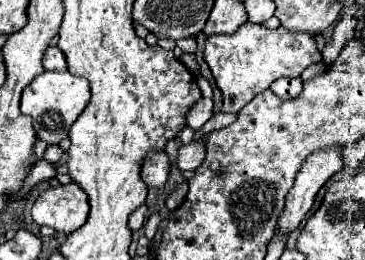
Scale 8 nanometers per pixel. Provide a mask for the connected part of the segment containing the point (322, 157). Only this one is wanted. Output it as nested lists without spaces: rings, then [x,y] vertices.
[[[326,148],[326,150],[314,152],[306,160],[306,164],[302,166],[302,170],[296,176],[292,190],[286,196],[286,208],[282,210],[282,214],[278,218],[274,236],[280,232],[290,236],[290,232],[300,226],[302,218],[312,208],[318,190],[328,182],[328,178],[332,174],[342,170],[342,156],[344,156],[342,150]]]

